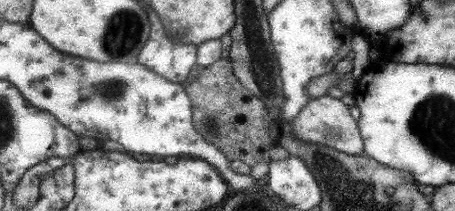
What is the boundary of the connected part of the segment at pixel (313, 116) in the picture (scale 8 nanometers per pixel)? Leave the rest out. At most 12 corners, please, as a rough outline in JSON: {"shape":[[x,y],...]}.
{"shape":[[328,94],[291,122],[293,138],[363,155],[348,106]]}

